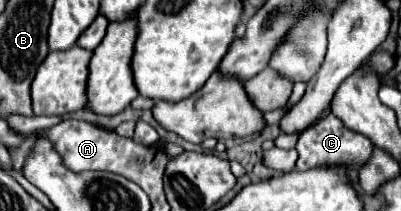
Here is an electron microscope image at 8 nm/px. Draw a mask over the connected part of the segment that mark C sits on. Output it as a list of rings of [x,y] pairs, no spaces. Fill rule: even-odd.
[[[329,114],[317,126],[303,130],[299,134],[295,150],[299,152],[297,170],[311,170],[311,168],[317,168],[323,164],[341,164],[341,166],[347,166],[351,170],[351,180],[357,182],[357,168],[365,164],[371,148],[369,148],[369,140],[363,134],[349,130],[337,116]]]

